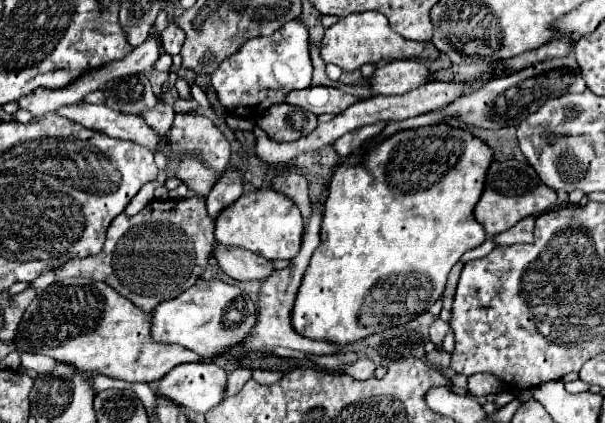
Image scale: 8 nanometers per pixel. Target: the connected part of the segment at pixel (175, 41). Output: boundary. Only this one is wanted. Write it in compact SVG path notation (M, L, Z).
M169 21L169 27L161 33L161 43L163 43L165 53L177 55L181 51L183 39L185 39L185 31L181 31L181 27L177 27L173 21Z

